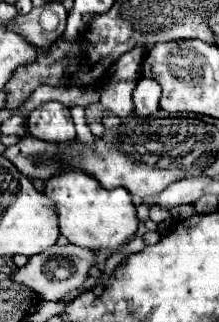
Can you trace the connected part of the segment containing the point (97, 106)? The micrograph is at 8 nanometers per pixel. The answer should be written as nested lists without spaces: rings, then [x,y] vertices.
[[[117,81],[111,83],[109,89],[101,91],[101,101],[93,103],[85,109],[87,119],[101,119],[103,111],[111,111],[117,117],[127,117],[129,113],[133,113],[133,101],[131,101],[131,93],[135,89],[135,81]]]

